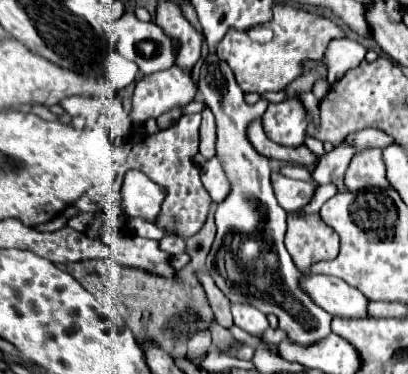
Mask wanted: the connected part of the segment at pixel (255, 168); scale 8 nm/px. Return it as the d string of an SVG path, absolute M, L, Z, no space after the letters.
M207 54L201 62L199 92L213 110L217 158L231 182L227 198L219 202L215 210L217 236L207 256L207 272L231 302L247 302L257 306L263 314L275 314L279 318L279 328L287 332L289 342L311 346L311 342L319 342L323 336L327 338L331 334L331 314L321 306L315 306L307 294L299 290L303 272L293 264L283 244L287 212L277 204L269 182L271 160L257 154L247 138L247 126L267 110L269 102L260 98L253 106L247 104L233 72L215 54Z

